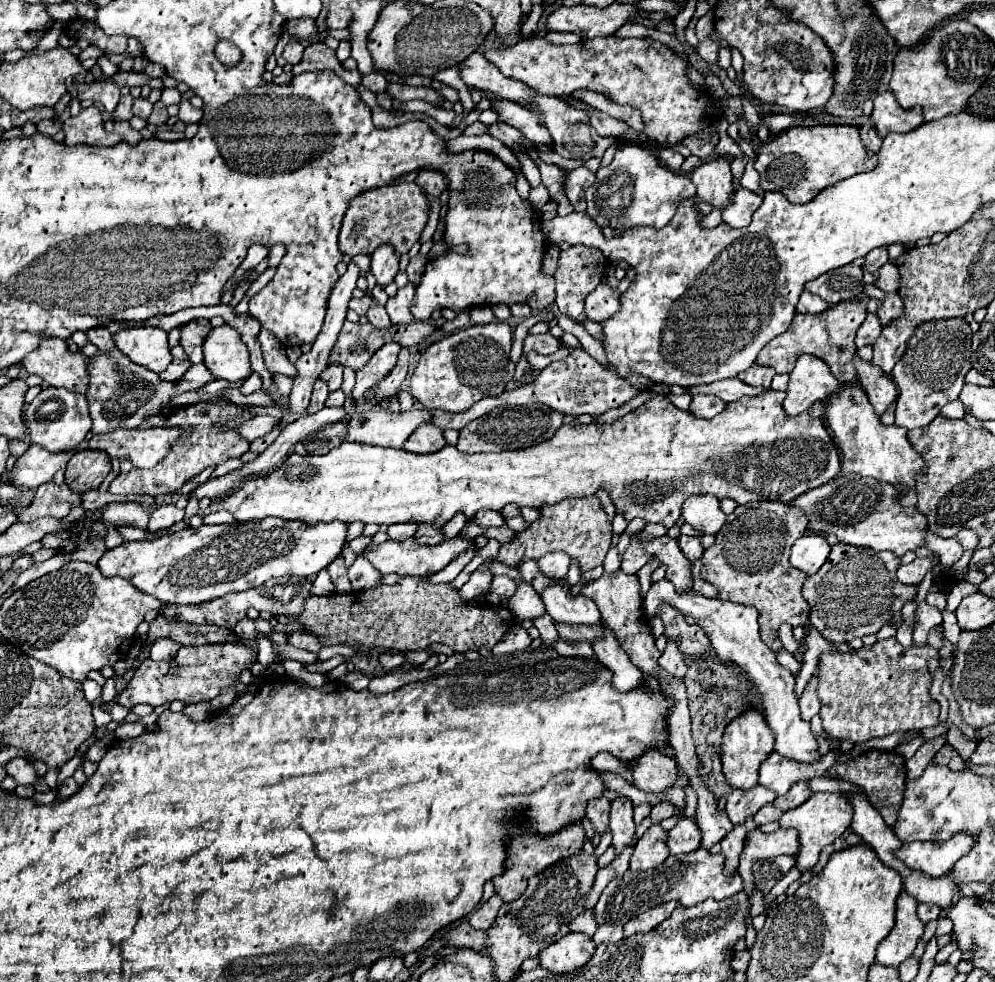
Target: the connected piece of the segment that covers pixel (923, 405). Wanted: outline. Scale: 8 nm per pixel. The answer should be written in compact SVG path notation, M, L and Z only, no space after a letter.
M950 318L940 322L922 324L914 336L908 340L906 352L902 356L902 364L896 364L892 370L892 382L898 388L896 402L896 424L912 430L926 428L940 412L946 402L958 398L964 376L972 368L970 366L970 326L964 318Z

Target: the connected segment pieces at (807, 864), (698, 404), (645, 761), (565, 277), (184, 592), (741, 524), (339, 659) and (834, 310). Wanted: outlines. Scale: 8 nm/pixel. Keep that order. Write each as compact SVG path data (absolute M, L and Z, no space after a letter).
M834 792L834 794L812 794L802 806L788 810L782 814L780 818L780 826L782 828L796 828L798 830L798 842L800 842L800 850L794 856L796 860L796 868L800 872L810 870L816 866L818 862L818 854L826 844L832 844L848 826L850 826L850 818L854 814L854 808L850 806L850 802L846 802L846 798L842 798L842 794Z
M694 396L690 404L690 412L698 418L714 418L726 408L726 402L718 396Z
M654 748L646 750L632 764L636 788L644 792L664 792L676 782L676 772L678 772L676 760Z
M570 246L568 250L560 252L558 270L556 270L554 278L556 278L556 306L564 316L570 316L574 320L582 318L584 298L602 282L606 264L608 264L608 260L604 258L602 250L596 250L590 246Z
M264 518L262 522L244 522L244 524L220 524L220 526L200 526L198 530L194 528L184 528L182 532L176 532L176 534L168 534L168 536L162 536L158 540L140 540L140 542L124 542L116 548L110 548L106 550L106 554L100 558L98 562L98 568L102 570L104 576L122 576L122 578L128 578L138 590L146 592L146 594L152 594L154 598L162 600L162 602L168 602L168 604L204 604L204 602L210 602L214 598L220 598L224 594L230 594L230 592L240 592L240 590L250 590L250 588L258 588L262 586L266 580L270 578L282 578L282 576L312 576L312 574L318 574L322 568L326 568L340 552L342 552L342 546L346 542L346 524L344 522L316 522L312 526L304 524L304 522L290 522L290 520L282 520L282 518Z
M770 500L748 502L738 506L726 518L714 546L710 546L702 556L702 578L718 588L722 600L754 606L758 610L762 640L774 654L784 648L778 638L778 628L782 624L808 624L810 608L802 596L806 574L792 568L788 560L794 542L806 534L806 524L806 516L794 506Z
M336 655L326 661L320 661L320 663L317 663L317 662L310 663L310 664L306 664L305 666L306 666L306 669L311 673L319 672L319 673L325 674L344 661L345 661L345 658L343 656Z
M860 294L858 298L852 298L852 300L844 300L844 302L838 302L834 304L832 308L820 312L820 314L800 314L796 312L794 314L794 320L790 324L790 328L780 334L778 338L774 338L768 346L764 346L756 358L756 362L760 366L772 366L778 374L790 374L798 356L800 354L812 354L812 356L818 356L822 358L830 370L834 372L834 376L848 384L852 380L856 380L856 368L854 368L854 354L856 354L856 346L854 346L854 336L856 336L856 330L860 328L860 324L864 322L870 302L870 296L868 294Z

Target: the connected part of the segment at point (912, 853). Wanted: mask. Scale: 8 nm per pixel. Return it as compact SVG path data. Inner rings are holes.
M954 834L954 838L946 842L910 842L904 844L896 854L898 858L908 864L910 868L922 870L930 876L942 876L954 868L954 864L966 856L972 846L976 844L976 838L972 834Z

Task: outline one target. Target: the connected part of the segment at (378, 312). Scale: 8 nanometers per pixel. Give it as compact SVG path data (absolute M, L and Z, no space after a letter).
M374 304L374 306L368 310L366 316L368 316L368 322L370 322L372 326L376 326L376 328L390 328L390 326L392 326L392 322L390 322L384 306L380 306L380 304Z

